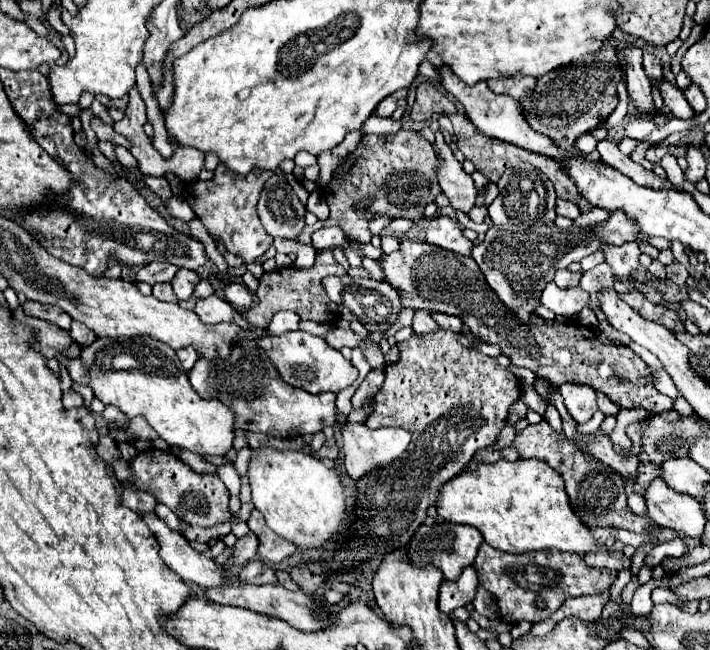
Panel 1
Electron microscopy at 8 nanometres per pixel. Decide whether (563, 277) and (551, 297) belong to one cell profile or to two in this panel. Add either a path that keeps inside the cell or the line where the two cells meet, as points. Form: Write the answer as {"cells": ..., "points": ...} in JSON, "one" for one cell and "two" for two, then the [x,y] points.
{"cells":"two","points":[[554,282],[560,288],[563,289],[569,287],[578,287],[579,285]]}

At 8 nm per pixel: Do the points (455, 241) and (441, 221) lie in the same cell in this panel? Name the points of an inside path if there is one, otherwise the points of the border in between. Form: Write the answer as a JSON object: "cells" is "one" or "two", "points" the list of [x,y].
{"cells":"one","points":[[450,245]]}

